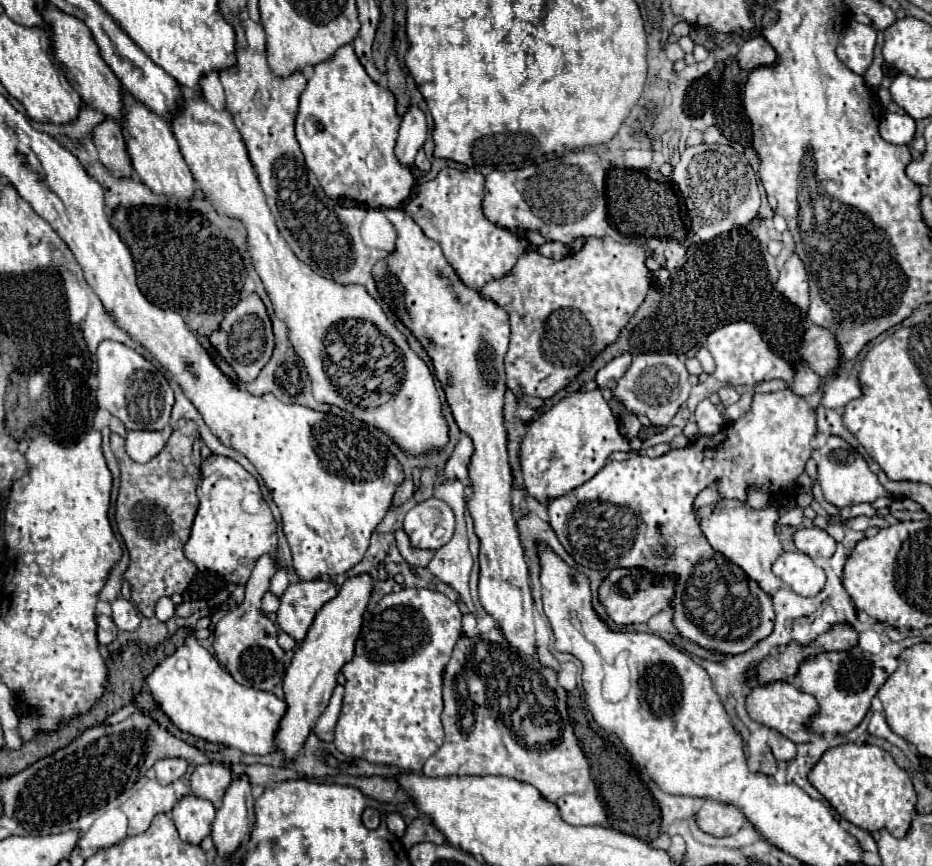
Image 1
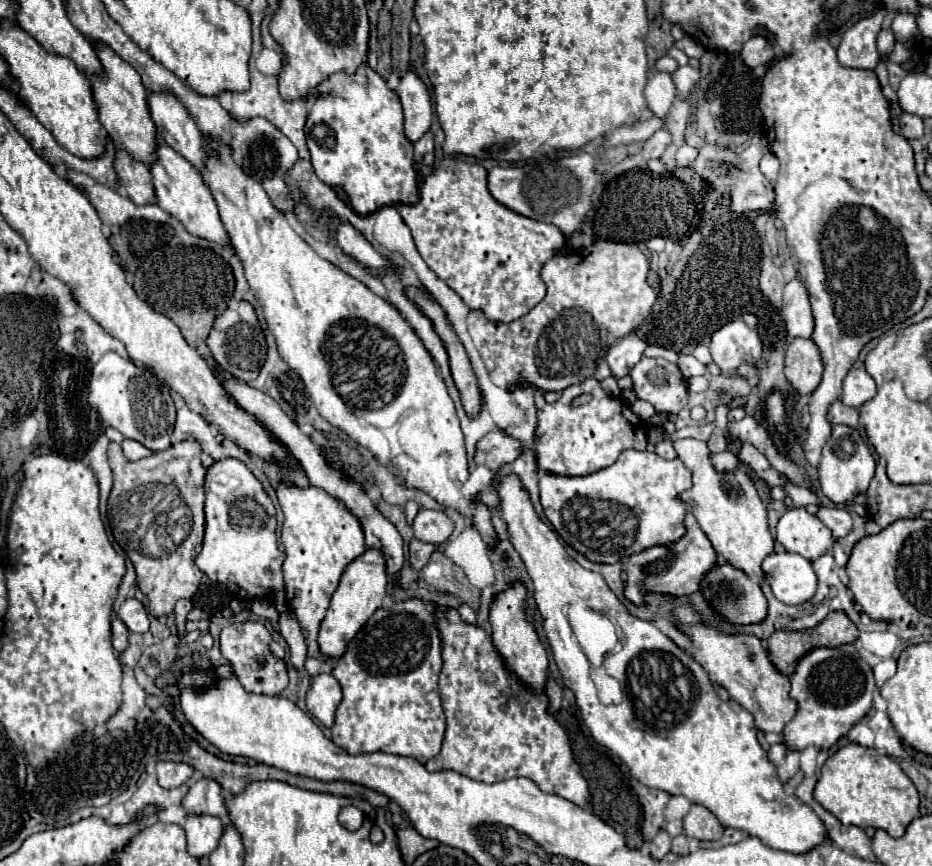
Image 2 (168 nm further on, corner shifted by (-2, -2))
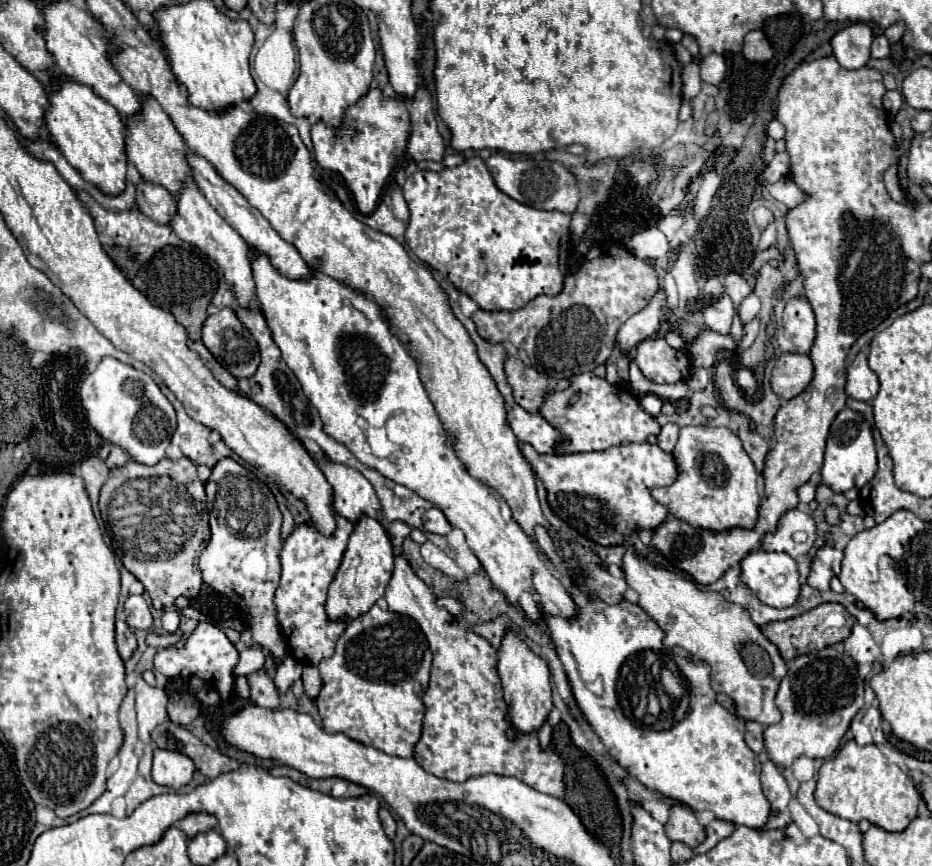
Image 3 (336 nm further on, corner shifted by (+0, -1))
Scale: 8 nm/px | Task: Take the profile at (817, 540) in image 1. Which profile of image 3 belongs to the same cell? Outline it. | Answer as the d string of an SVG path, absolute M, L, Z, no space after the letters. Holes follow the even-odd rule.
M793 508L781 516L775 532L769 532L763 538L763 550L787 552L797 558L801 554L809 554L815 538L815 520L811 518L811 514Z

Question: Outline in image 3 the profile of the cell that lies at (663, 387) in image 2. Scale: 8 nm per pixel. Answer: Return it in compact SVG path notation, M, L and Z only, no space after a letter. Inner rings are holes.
M649 338L649 340L643 340L639 346L637 346L637 356L635 356L635 362L639 366L639 370L643 372L643 376L651 382L657 382L657 384L675 384L679 380L685 380L689 376L689 358L683 350L683 354L679 354L679 350L673 350L667 346L665 338Z

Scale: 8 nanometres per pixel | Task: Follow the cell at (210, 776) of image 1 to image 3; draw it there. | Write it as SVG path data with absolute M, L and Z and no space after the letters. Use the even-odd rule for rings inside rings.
M191 812L183 820L179 820L179 828L191 838L203 830L217 828L217 818L213 814L207 814L207 812Z

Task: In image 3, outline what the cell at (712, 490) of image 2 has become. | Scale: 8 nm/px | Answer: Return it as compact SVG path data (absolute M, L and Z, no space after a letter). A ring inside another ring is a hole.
M685 426L679 432L679 442L673 450L679 476L667 488L655 488L653 498L667 506L669 512L691 526L725 532L733 528L751 530L759 518L761 494L757 472L751 458L745 454L741 440L727 428Z

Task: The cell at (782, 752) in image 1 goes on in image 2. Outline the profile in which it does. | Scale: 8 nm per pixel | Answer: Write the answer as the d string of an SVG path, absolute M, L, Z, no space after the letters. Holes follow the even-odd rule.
M777 743L769 749L769 761L775 765L777 779L785 785L799 771L799 753L789 751L783 743Z

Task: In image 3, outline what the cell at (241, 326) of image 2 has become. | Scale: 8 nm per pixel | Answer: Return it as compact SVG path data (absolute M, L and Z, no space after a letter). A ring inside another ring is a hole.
M223 308L217 314L211 314L203 324L203 344L209 352L225 366L235 378L251 378L259 366L259 346L253 334L243 326L233 308Z

